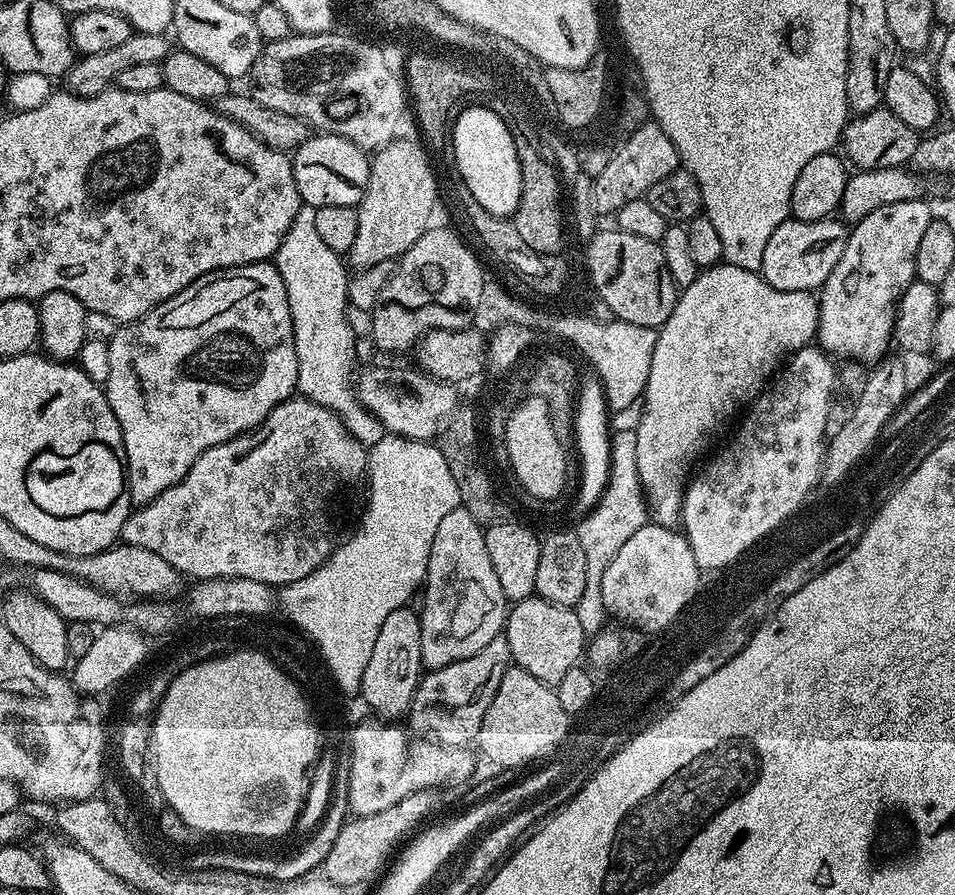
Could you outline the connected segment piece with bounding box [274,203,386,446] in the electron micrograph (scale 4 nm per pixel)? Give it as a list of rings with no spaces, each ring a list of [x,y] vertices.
[[[301,203],[274,257],[278,274],[282,274],[282,282],[286,282],[286,298],[290,302],[294,350],[298,354],[296,386],[303,399],[326,406],[326,410],[334,413],[359,444],[371,446],[386,435],[386,429],[360,403],[354,387],[352,363],[356,360],[356,332],[348,321],[350,272],[341,253],[330,250],[330,246],[322,242],[314,222],[316,210]]]

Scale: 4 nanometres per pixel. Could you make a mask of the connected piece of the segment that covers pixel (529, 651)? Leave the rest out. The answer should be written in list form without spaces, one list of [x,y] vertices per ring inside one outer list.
[[[535,594],[511,605],[502,634],[510,642],[512,664],[549,686],[562,682],[562,677],[581,663],[586,652],[586,637],[576,609],[546,602]]]

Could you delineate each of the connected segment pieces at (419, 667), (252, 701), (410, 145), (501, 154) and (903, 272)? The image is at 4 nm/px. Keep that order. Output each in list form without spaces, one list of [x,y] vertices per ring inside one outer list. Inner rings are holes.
[[[404,605],[382,622],[378,639],[374,641],[374,650],[370,650],[370,662],[366,662],[366,670],[362,670],[359,699],[364,699],[380,718],[400,718],[407,713],[425,671],[421,622],[419,613],[411,608]]]
[[[223,654],[213,656],[212,659],[204,660],[199,664],[194,664],[174,678],[154,717],[154,723],[151,728],[150,756],[152,760],[156,759],[155,787],[163,796],[165,804],[169,804],[177,811],[177,814],[181,816],[182,822],[188,824],[193,833],[213,832],[216,836],[284,836],[288,831],[291,833],[293,829],[295,829],[296,819],[299,818],[301,808],[304,805],[304,798],[309,790],[310,769],[313,767],[317,759],[314,756],[314,753],[317,751],[317,745],[317,731],[314,722],[311,721],[310,712],[306,710],[304,700],[301,699],[301,695],[297,693],[296,688],[291,683],[288,683],[287,678],[280,675],[280,671],[278,671],[277,668],[272,667],[270,661],[264,660],[262,654]]]
[[[394,139],[371,157],[368,165],[366,194],[361,198],[356,208],[358,235],[354,237],[354,246],[350,246],[350,250],[346,254],[347,263],[353,269],[378,266],[378,262],[387,260],[395,261],[403,256],[406,250],[410,250],[410,246],[414,246],[414,242],[418,242],[418,238],[422,238],[422,234],[428,231],[433,223],[432,211],[436,208],[438,177],[430,163],[427,151],[415,139],[413,140]]]
[[[465,108],[452,128],[452,152],[456,155],[456,170],[478,206],[495,216],[515,217],[522,198],[522,170],[514,138],[502,118],[490,108]]]
[[[927,199],[893,202],[890,206],[882,206],[879,210],[866,214],[866,218],[851,225],[846,250],[842,250],[838,266],[830,270],[830,278],[826,278],[823,288],[818,292],[820,317],[816,327],[816,340],[829,356],[861,360],[867,366],[875,366],[889,355],[888,344],[890,346],[893,343],[897,300],[908,285],[916,280],[914,258],[918,254],[918,242],[934,218],[934,212],[928,203]]]

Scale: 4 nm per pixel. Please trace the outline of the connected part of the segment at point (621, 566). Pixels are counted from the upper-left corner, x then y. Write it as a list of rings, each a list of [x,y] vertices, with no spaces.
[[[649,522],[636,531],[622,550],[614,554],[614,562],[606,566],[606,574],[602,574],[602,602],[606,606],[609,617],[621,620],[633,629],[642,632],[662,632],[672,628],[674,621],[697,599],[701,591],[700,576],[702,569],[697,566],[694,550],[690,550],[688,539],[683,531],[676,528],[663,528],[661,524]]]

